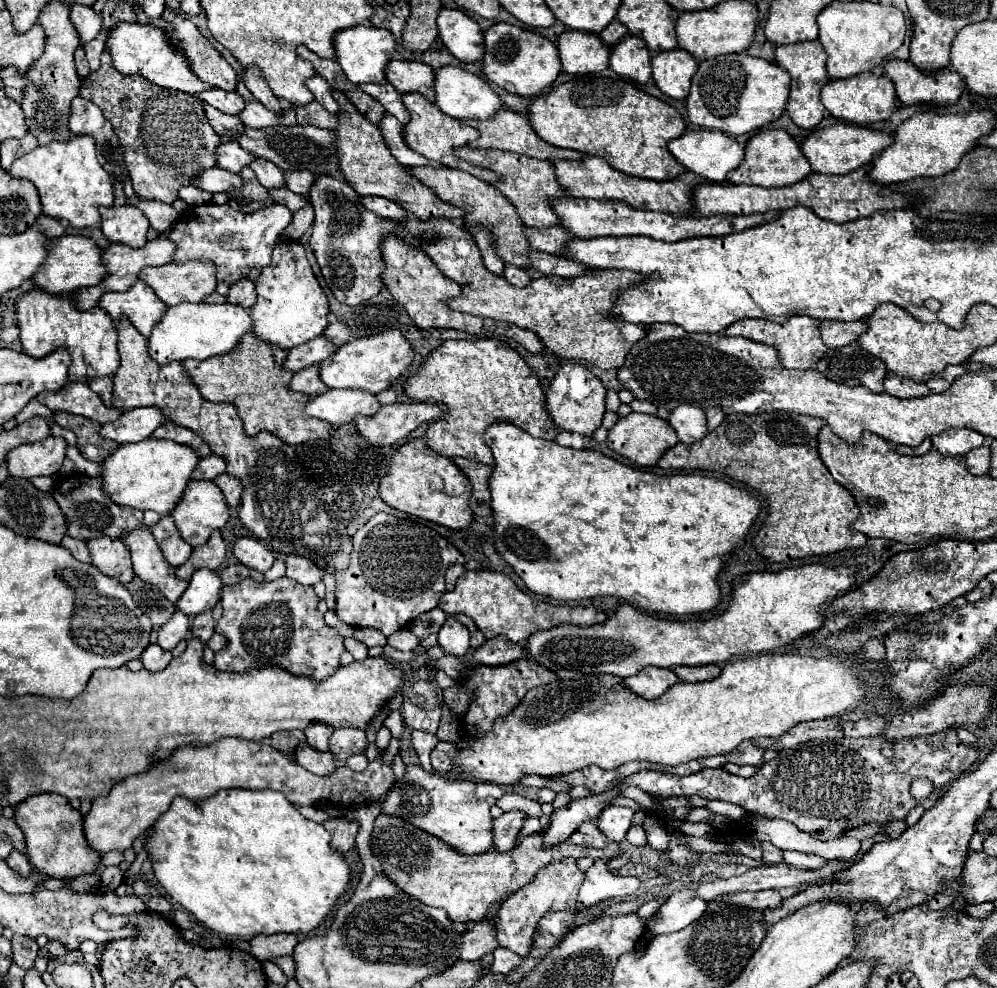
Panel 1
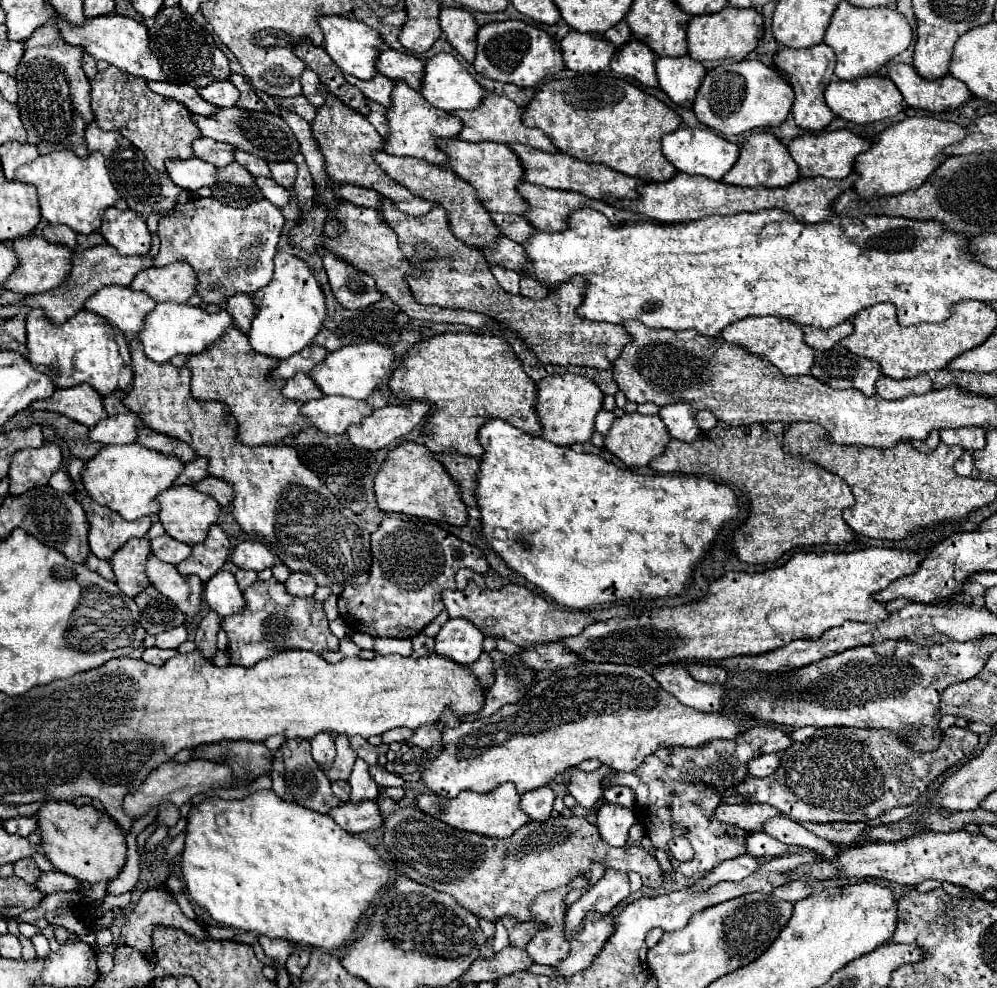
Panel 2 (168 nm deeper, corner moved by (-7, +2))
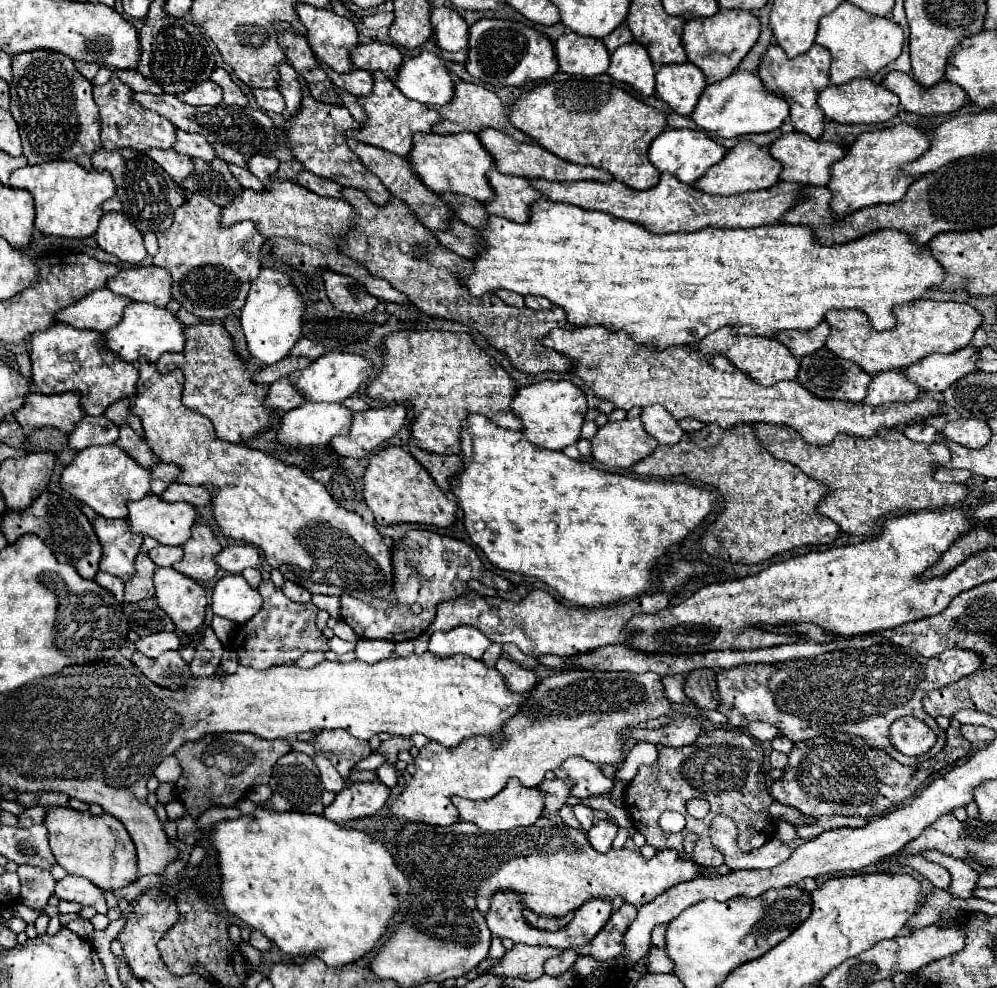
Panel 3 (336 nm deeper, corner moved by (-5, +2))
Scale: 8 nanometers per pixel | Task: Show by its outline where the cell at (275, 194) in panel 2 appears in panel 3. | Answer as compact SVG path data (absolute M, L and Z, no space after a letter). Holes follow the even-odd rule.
M229 164L229 170L231 174L237 178L237 182L243 186L243 188L251 188L251 190L263 190L263 184L247 170L247 168L239 168L239 166L233 166Z

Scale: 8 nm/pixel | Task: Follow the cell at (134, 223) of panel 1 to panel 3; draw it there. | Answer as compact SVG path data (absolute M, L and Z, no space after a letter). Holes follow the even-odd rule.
M121 212L101 216L95 240L103 252L117 256L121 262L141 264L147 258L143 236Z

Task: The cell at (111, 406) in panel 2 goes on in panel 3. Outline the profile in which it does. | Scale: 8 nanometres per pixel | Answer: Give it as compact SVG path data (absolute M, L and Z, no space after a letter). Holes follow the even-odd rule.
M123 398L123 400L117 400L115 404L111 404L109 408L107 408L107 412L105 412L105 418L107 420L111 420L113 424L117 424L117 426L121 426L121 424L129 424L139 436L143 436L143 428L141 428L141 422L139 424L135 424L137 420L133 418L133 414L131 414L131 410L129 410L129 406L131 406L131 400L127 398Z

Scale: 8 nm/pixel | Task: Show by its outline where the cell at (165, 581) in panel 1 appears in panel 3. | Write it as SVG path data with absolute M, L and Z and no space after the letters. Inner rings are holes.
M173 568L155 570L157 604L187 636L201 632L207 614L205 588Z

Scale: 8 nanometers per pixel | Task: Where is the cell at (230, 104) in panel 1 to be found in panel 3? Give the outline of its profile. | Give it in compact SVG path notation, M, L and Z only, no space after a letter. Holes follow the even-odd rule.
M207 80L207 82L197 84L195 88L179 94L177 98L185 104L191 104L191 106L219 106L221 94L223 94L223 90L215 82Z

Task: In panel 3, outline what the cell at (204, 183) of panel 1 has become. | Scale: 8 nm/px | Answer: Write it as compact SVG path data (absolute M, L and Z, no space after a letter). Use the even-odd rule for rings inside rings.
M151 148L151 150L147 150L147 156L153 158L171 178L175 178L177 184L179 184L181 180L185 180L185 178L193 172L193 162L191 162L191 158L185 156L185 154L177 154L173 148L169 148L169 150Z

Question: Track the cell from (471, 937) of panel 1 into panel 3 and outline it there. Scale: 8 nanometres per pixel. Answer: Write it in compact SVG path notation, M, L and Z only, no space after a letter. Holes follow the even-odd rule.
M525 910L525 918L529 924L533 924L535 928L541 928L541 930L561 930L563 926L567 926L573 918L573 914L565 916L565 918L545 918L545 916L537 916L535 912L531 910Z

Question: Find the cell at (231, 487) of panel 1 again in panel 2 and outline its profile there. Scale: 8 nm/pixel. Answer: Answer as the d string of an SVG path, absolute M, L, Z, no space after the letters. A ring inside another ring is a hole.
M207 476L203 482L197 482L195 488L213 496L221 506L229 506L233 500L233 486L229 486L229 482L215 476Z

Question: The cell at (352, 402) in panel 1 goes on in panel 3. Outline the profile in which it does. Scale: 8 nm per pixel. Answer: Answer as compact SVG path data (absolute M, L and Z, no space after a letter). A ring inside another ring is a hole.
M303 402L299 408L289 410L281 418L281 426L277 428L277 442L291 448L305 448L305 446L323 446L333 436L349 434L349 422L351 422L351 410L347 410L341 404L313 404Z

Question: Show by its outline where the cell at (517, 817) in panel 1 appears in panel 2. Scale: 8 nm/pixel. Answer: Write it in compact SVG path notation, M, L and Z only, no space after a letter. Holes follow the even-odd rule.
M543 786L523 794L519 806L523 812L527 812L531 822L547 822L553 810L553 800L555 800L553 790L549 786Z

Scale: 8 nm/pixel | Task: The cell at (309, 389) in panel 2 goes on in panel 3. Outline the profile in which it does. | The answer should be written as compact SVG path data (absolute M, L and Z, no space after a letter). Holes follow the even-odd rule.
M281 378L279 382L269 386L263 406L269 410L281 410L285 414L285 412L301 406L303 402L305 402L305 398L301 398L301 394L297 394L297 390L293 390L289 378Z

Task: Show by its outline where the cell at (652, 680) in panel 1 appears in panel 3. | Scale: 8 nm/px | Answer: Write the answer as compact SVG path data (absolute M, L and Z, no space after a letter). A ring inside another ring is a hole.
M875 644L865 650L859 650L859 648L833 650L817 658L801 658L801 660L789 660L789 662L777 662L777 664L743 664L743 666L729 668L729 670L717 670L717 690L721 696L721 706L717 710L723 712L729 718L729 724L735 728L745 728L753 720L769 722L775 728L779 728L779 732L791 742L803 742L807 738L817 738L831 730L849 732L849 734L863 738L869 746L885 750L891 758L895 758L901 764L915 764L915 762L933 758L935 754L943 750L943 744L945 744L945 732L937 726L935 718L923 712L921 698L929 690L943 688L975 672L979 666L981 666L981 656L969 650L951 648L951 650L945 650L937 658L921 658L921 654L917 654L915 650L905 650L905 648L891 646L891 644ZM901 716L915 716L927 722L929 728L937 734L937 742L927 754L919 758L909 758L909 756L899 754L891 746L889 726Z

